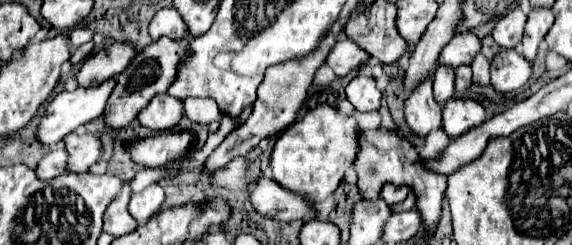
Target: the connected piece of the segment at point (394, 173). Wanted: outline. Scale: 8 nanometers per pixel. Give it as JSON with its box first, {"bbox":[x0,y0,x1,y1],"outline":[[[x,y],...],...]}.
{"bbox":[354,128,446,228],"outline":[[[378,128],[378,130],[364,130],[362,132],[360,152],[356,156],[354,168],[358,172],[358,186],[360,186],[366,200],[378,198],[380,188],[386,182],[412,186],[414,194],[418,198],[416,208],[424,216],[422,218],[424,226],[432,228],[438,222],[438,216],[440,216],[440,202],[442,202],[442,196],[444,196],[444,190],[446,190],[446,176],[440,176],[440,174],[434,174],[434,172],[426,170],[424,166],[418,164],[418,160],[420,158],[416,154],[414,146],[408,140],[400,138],[396,132]]]}

